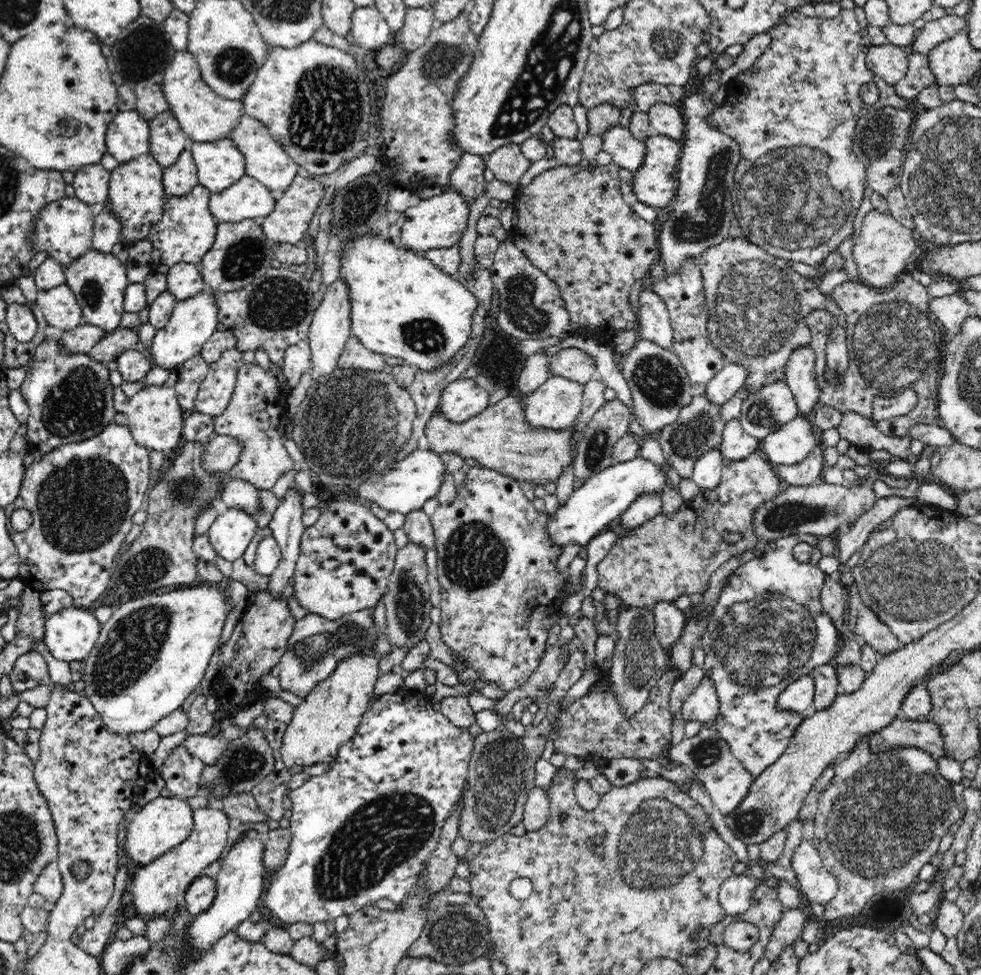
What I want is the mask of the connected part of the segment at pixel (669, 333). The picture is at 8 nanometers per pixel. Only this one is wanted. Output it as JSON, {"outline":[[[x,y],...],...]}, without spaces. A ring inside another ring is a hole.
{"outline":[[[649,279],[639,293],[640,338],[673,351],[674,329],[670,324],[667,306],[655,292],[647,289],[648,283],[651,283]]]}

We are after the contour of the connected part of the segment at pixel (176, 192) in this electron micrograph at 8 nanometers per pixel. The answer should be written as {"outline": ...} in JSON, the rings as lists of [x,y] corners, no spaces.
{"outline":[[[190,148],[182,152],[176,164],[163,169],[162,183],[166,198],[188,194],[198,182],[198,169]]]}

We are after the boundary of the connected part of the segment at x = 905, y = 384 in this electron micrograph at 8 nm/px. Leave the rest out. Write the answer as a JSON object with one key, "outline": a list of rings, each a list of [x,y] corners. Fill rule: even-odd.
{"outline":[[[914,273],[902,274],[896,282],[889,287],[877,289],[856,280],[848,280],[839,284],[831,292],[834,302],[846,315],[847,343],[850,352],[850,366],[846,370],[840,384],[835,387],[833,394],[819,394],[819,402],[816,405],[833,406],[841,413],[854,411],[865,417],[873,417],[872,400],[876,396],[895,396],[897,393],[906,392],[907,388],[917,392],[918,402],[906,415],[891,417],[886,422],[876,422],[880,432],[891,437],[906,437],[908,430],[916,424],[936,425],[938,417],[938,380],[943,374],[943,342],[947,336],[947,330],[942,323],[930,316],[930,296],[928,289],[924,287]]]}

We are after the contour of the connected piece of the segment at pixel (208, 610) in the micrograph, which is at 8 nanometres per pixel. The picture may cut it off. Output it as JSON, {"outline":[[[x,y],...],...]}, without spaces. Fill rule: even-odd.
{"outline":[[[202,582],[192,587],[173,589],[172,592],[166,592],[166,594],[152,593],[115,607],[115,612],[112,613],[110,620],[101,626],[101,634],[96,645],[91,650],[91,653],[84,660],[81,671],[82,676],[80,676],[80,679],[85,682],[83,695],[90,700],[90,703],[94,706],[94,709],[97,710],[98,714],[100,714],[106,728],[108,728],[110,732],[116,735],[146,732],[146,730],[154,728],[159,720],[162,720],[165,716],[181,708],[186,698],[194,692],[194,689],[200,689],[200,682],[202,682],[204,672],[206,672],[206,668],[208,668],[208,662],[210,662],[210,658],[212,658],[212,653],[220,646],[219,639],[224,628],[225,620],[227,619],[226,613],[231,609],[229,603],[225,592],[220,590],[217,585]]]}

